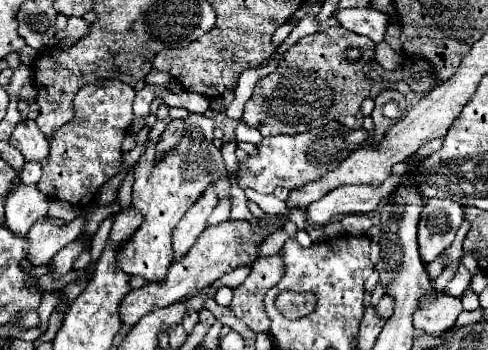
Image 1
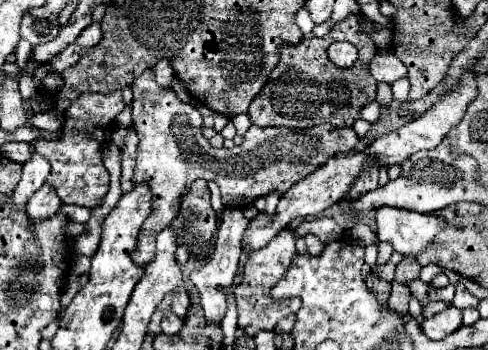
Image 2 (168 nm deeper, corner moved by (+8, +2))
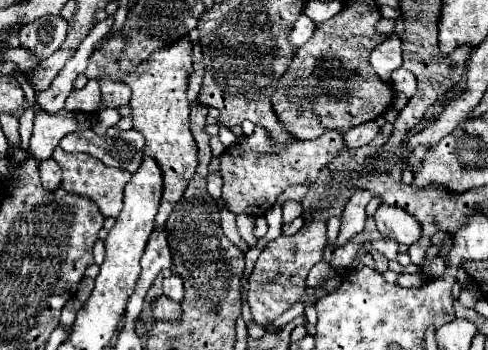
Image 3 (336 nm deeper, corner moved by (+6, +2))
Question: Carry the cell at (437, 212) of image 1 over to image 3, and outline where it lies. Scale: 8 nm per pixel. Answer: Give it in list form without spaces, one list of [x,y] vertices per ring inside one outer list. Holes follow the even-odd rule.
[[[380,205],[374,215],[374,221],[378,231],[386,239],[396,239],[398,243],[404,243],[404,245],[416,243],[422,233],[422,225],[418,225],[416,217],[410,217],[410,213],[398,207]]]

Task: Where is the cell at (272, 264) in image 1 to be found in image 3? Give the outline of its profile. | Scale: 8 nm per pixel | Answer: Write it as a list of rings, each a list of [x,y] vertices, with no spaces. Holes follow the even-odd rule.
[[[310,221],[296,235],[292,237],[280,235],[278,239],[270,241],[264,247],[250,275],[250,291],[248,291],[252,319],[258,325],[270,327],[272,321],[276,321],[284,311],[288,311],[300,299],[300,295],[304,293],[306,275],[316,263],[322,261],[326,247],[328,247],[326,221]]]

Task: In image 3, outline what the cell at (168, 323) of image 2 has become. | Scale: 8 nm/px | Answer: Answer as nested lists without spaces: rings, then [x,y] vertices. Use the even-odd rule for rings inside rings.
[[[164,295],[156,297],[152,301],[152,313],[156,319],[168,319],[168,321],[176,321],[180,319],[180,303],[166,299]]]

